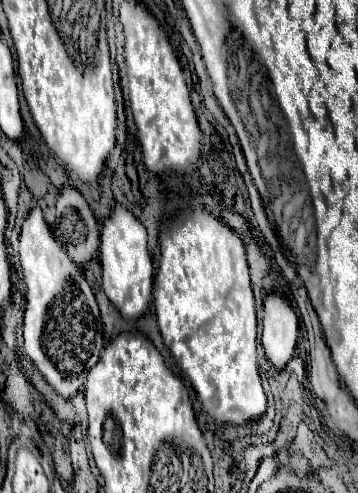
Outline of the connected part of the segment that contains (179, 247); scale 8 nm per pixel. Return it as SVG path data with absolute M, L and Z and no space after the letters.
M194 209L162 229L160 247L162 257L154 279L154 305L164 345L170 349L180 369L188 375L202 409L214 421L244 425L260 419L266 411L266 395L258 375L254 295L248 277L246 251L240 237L208 211Z

